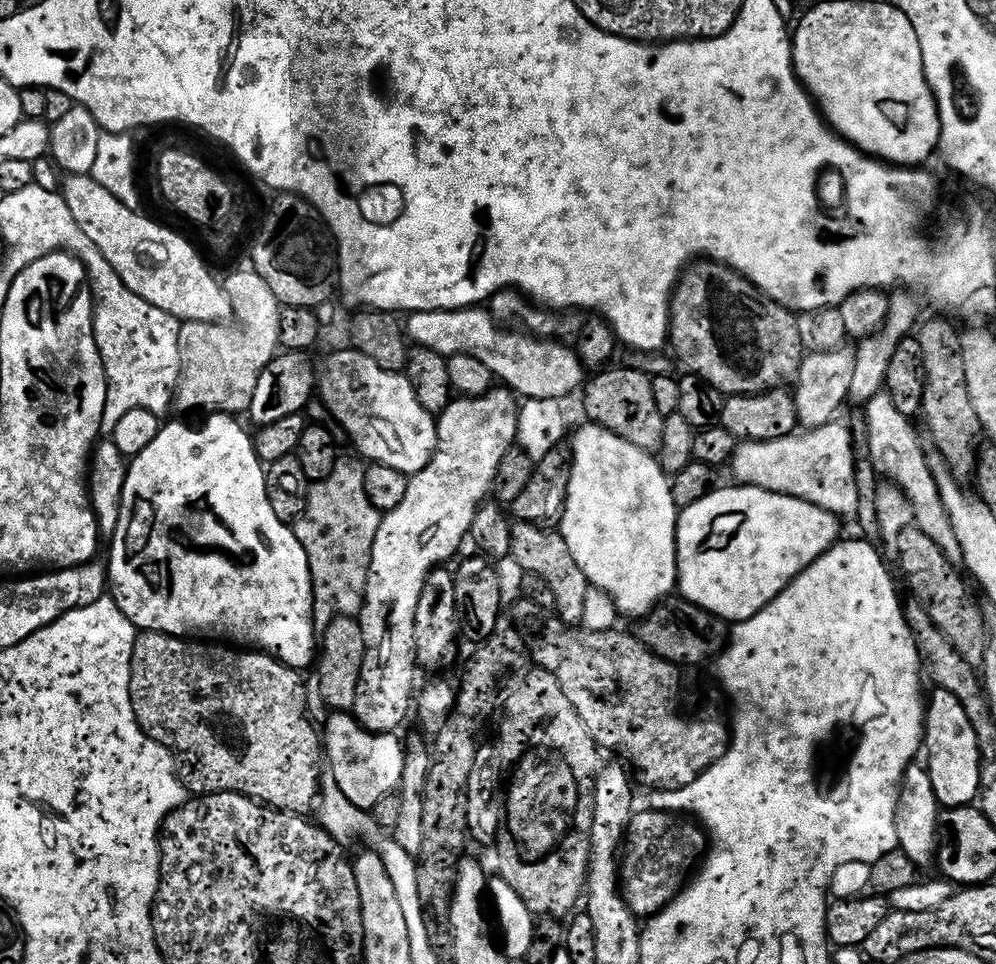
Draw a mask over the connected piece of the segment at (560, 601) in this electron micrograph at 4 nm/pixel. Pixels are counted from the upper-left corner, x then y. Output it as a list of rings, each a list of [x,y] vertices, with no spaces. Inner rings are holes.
[[[513,523],[511,559],[516,560],[522,571],[537,576],[552,591],[552,596],[556,599],[554,612],[562,623],[583,625],[583,611],[586,610],[586,594],[590,585],[578,562],[574,562],[570,549],[560,537],[559,531],[549,530],[539,524]]]

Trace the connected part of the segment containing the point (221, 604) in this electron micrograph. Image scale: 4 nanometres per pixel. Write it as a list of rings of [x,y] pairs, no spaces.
[[[212,414],[201,428],[187,428],[184,424],[165,423],[158,438],[142,450],[142,454],[131,457],[128,465],[126,486],[122,490],[122,510],[116,532],[110,537],[112,557],[106,560],[110,596],[117,606],[130,618],[137,629],[146,632],[161,632],[167,636],[199,638],[204,642],[227,642],[240,650],[262,652],[273,656],[288,668],[305,670],[318,660],[318,629],[314,618],[314,570],[308,561],[302,542],[296,537],[295,527],[274,514],[268,497],[268,478],[265,465],[260,463],[253,437],[239,424],[232,414]]]

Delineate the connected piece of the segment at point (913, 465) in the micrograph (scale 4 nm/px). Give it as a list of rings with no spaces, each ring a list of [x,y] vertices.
[[[885,390],[879,392],[875,398],[869,400],[866,405],[866,423],[868,426],[868,442],[866,445],[867,457],[876,468],[877,477],[883,478],[887,483],[895,484],[910,498],[910,506],[914,506],[916,515],[915,527],[931,538],[940,547],[942,554],[951,564],[963,565],[964,555],[962,546],[958,546],[958,538],[954,535],[954,528],[950,526],[950,518],[946,514],[946,506],[940,497],[940,491],[936,485],[936,475],[928,465],[929,453],[924,452],[920,445],[920,436],[911,419],[894,406],[890,394]]]

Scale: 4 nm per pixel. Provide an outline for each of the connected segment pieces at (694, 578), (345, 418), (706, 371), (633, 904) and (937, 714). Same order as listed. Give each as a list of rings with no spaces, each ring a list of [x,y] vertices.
[[[751,486],[717,487],[679,513],[676,579],[683,599],[725,622],[754,618],[802,570],[841,539],[841,521],[793,496]]]
[[[347,351],[334,353],[324,372],[322,368],[318,376],[318,396],[331,412],[331,419],[348,431],[349,438],[356,443],[356,448],[365,456],[365,461],[385,464],[399,472],[420,472],[432,461],[436,452],[437,417],[425,410],[422,402],[418,402],[407,375],[387,372],[378,366],[378,362],[370,362],[370,358],[360,352]]]
[[[696,262],[681,275],[676,291],[672,293],[670,348],[676,351],[675,359],[680,359],[691,375],[701,376],[725,397],[772,392],[795,381],[806,355],[796,318],[797,313],[792,309],[784,308],[765,296],[734,269],[719,262]]]
[[[647,811],[633,815],[622,854],[622,895],[637,918],[657,916],[680,895],[686,884],[684,872],[691,873],[697,867],[706,844],[705,833],[695,823],[676,828],[673,813]]]
[[[936,688],[927,697],[926,715],[924,717],[924,744],[928,761],[926,767],[930,782],[934,782],[934,794],[941,809],[967,808],[980,794],[980,747],[978,734],[962,710],[962,702],[946,690]]]

